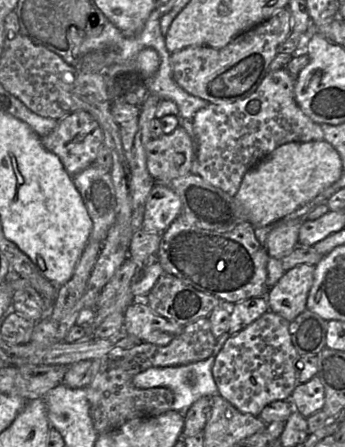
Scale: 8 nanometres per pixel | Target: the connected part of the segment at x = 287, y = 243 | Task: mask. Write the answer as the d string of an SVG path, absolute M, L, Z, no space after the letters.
M306 216L291 220L268 234L265 249L271 258L281 260L298 246L299 229L305 220Z

